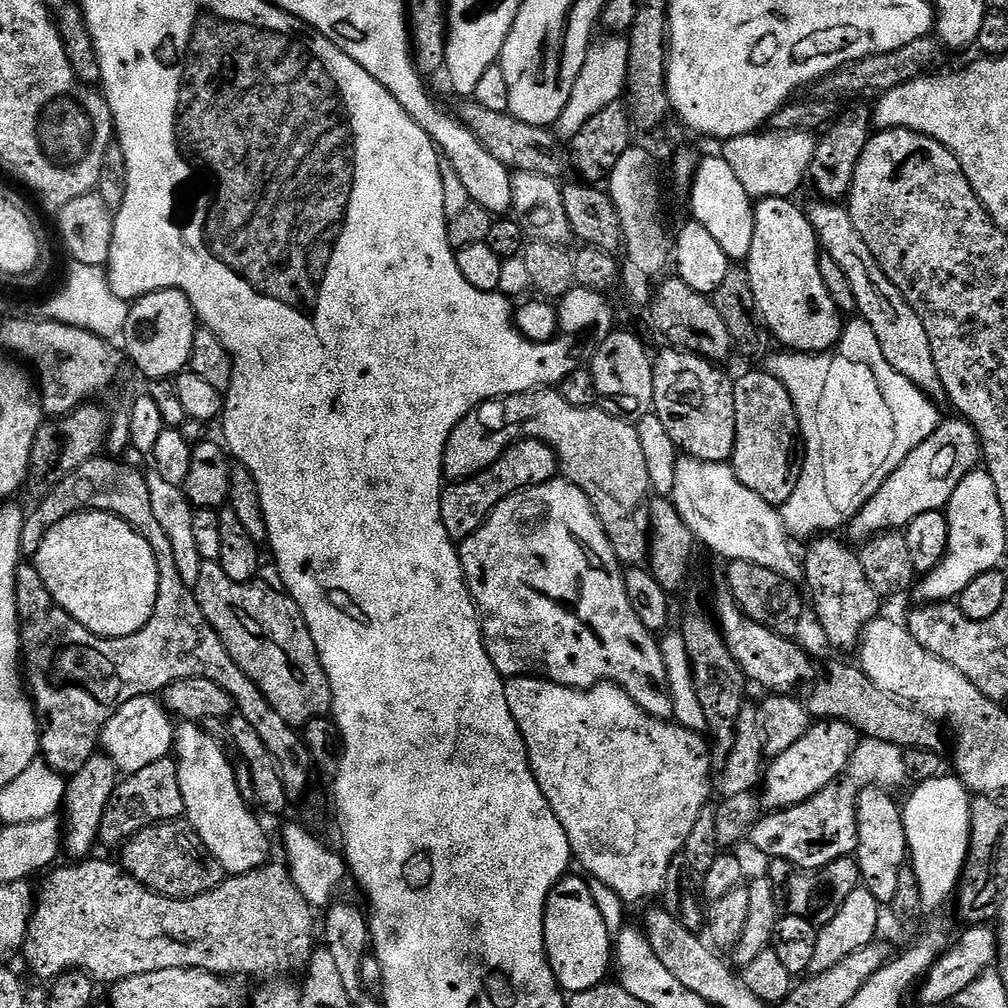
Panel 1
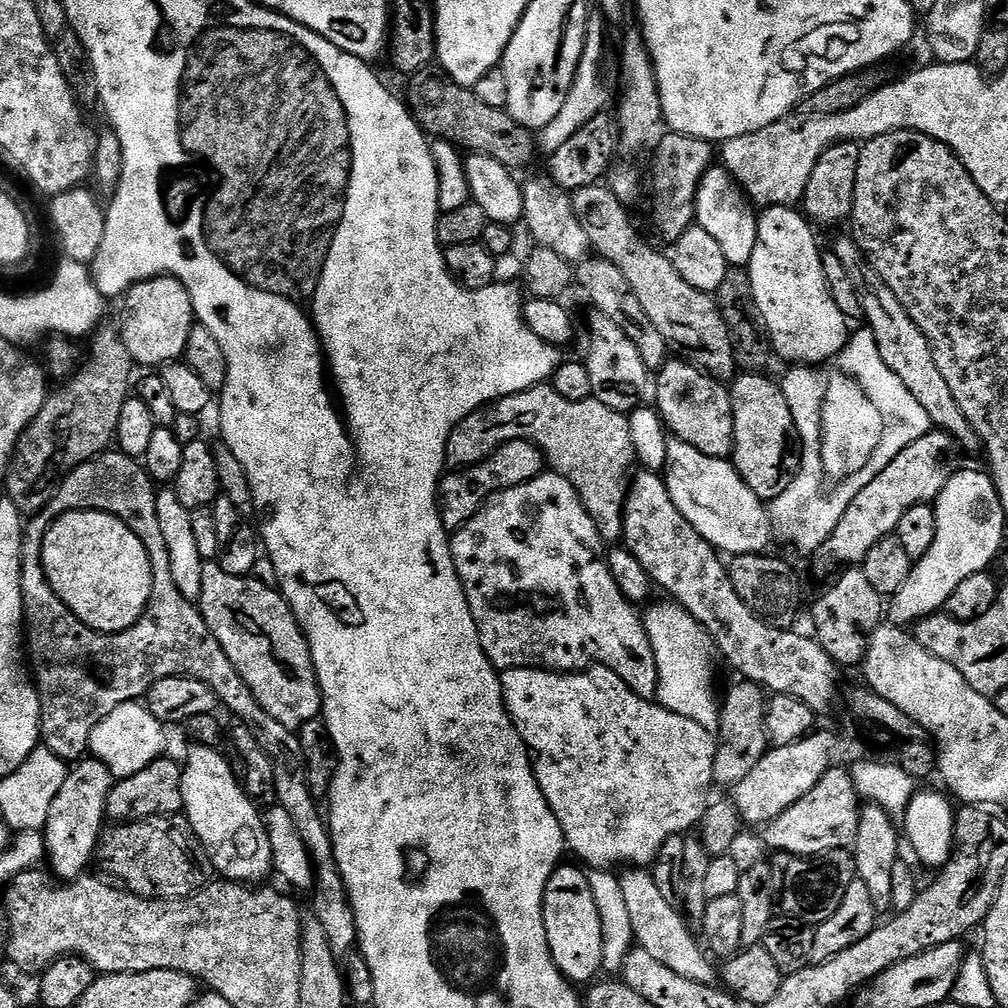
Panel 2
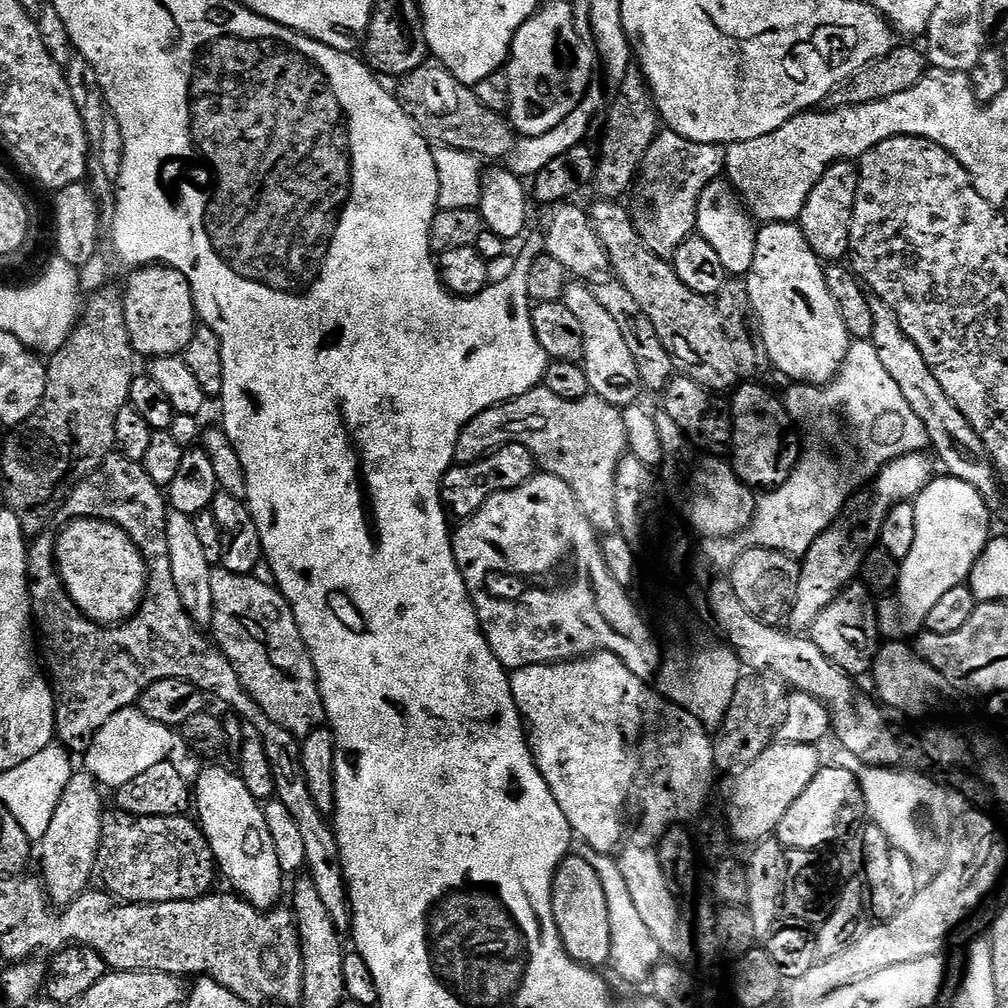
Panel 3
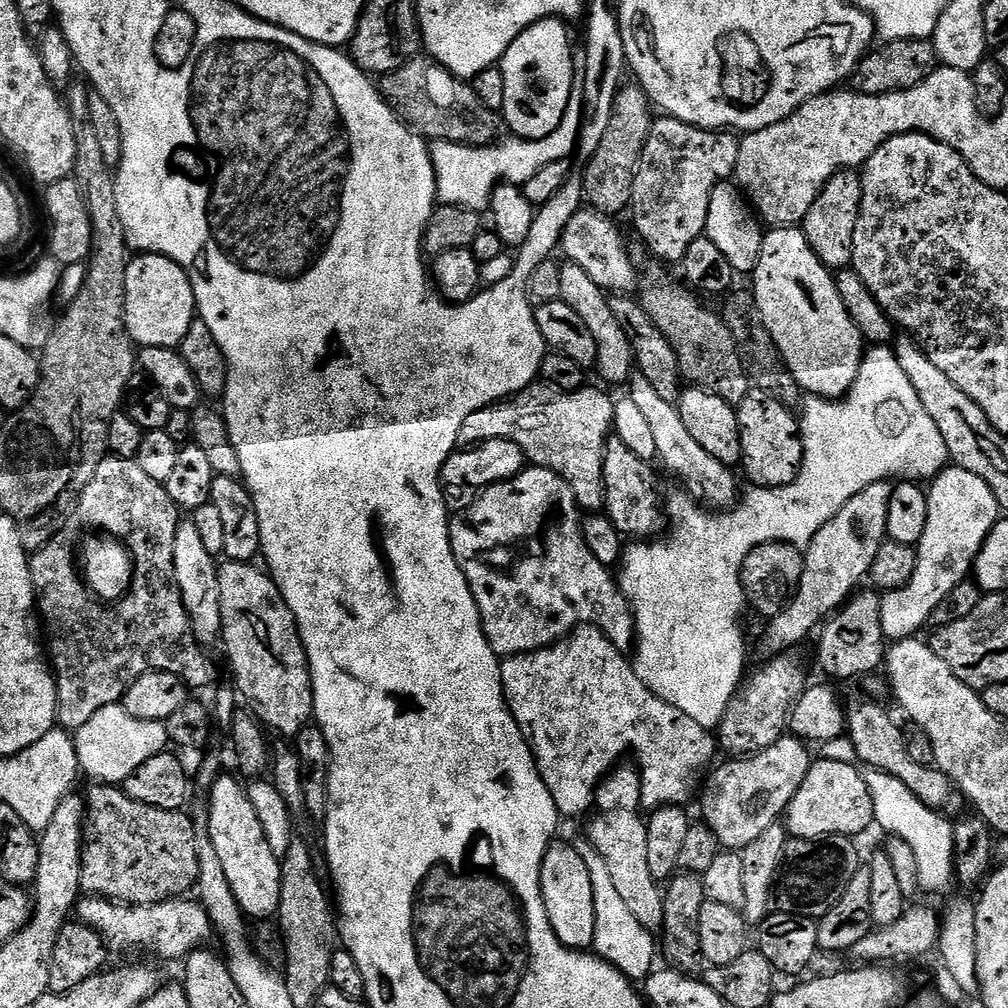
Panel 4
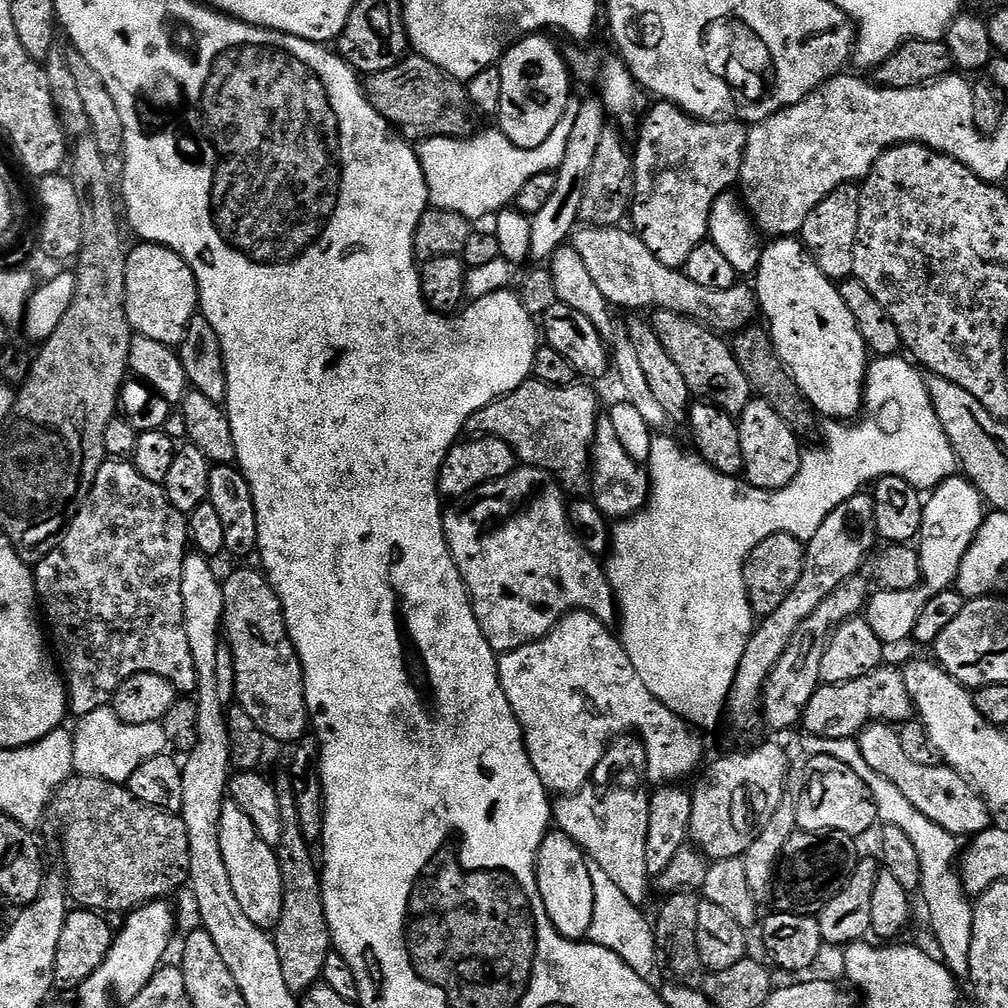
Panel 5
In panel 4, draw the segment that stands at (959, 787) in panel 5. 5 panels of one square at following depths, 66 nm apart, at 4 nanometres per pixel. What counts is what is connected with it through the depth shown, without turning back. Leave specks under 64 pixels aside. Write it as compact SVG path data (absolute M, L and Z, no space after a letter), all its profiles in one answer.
M856 700L846 708L846 736L851 741L854 750L857 751L857 758L861 765L877 772L885 772L892 775L906 790L910 790L928 808L935 810L946 810L951 804L961 803L962 797L956 790L955 784L935 767L927 768L918 766L914 758L904 745L906 739L905 729L899 728L892 721L892 716L880 704L871 704L868 700Z

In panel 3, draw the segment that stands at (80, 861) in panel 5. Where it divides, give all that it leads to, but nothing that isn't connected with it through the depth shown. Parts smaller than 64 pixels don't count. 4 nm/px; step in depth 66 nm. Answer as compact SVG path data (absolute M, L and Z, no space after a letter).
M119 810L105 815L104 833L100 839L100 849L96 855L95 879L99 887L125 904L157 904L175 900L194 900L198 896L209 895L212 888L214 861L208 841L195 819L183 816L131 816Z

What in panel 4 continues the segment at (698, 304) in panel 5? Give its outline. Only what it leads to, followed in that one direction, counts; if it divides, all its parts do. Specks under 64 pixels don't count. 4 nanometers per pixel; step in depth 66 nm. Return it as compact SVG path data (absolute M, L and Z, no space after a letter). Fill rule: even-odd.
M577 210L570 219L564 231L560 234L559 251L564 252L563 259L570 264L582 266L590 278L599 288L609 294L632 294L636 288L636 264L620 237L620 232L615 228L609 217L600 212L591 210ZM636 288L636 289L635 289Z

